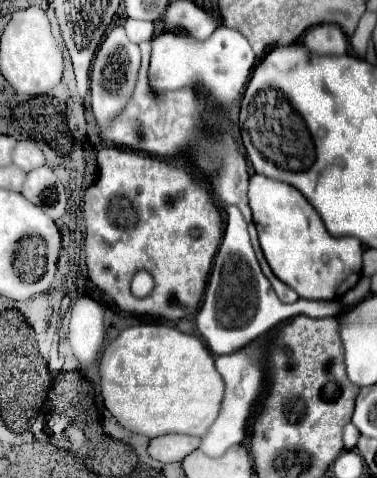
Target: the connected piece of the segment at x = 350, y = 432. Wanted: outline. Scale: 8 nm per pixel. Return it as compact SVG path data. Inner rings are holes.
M349 422L349 424L343 428L343 444L345 444L345 450L355 448L357 440L359 440L359 432L357 432L357 428Z

